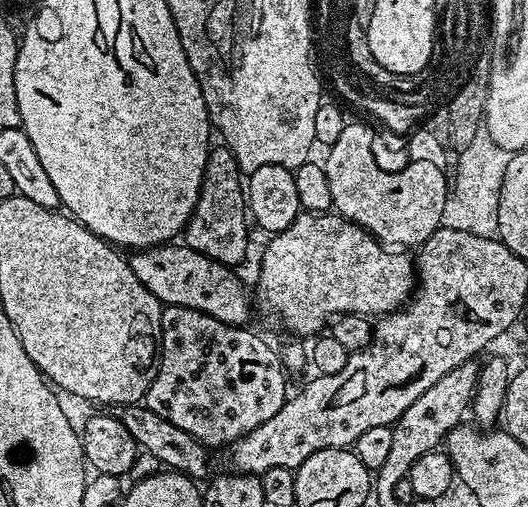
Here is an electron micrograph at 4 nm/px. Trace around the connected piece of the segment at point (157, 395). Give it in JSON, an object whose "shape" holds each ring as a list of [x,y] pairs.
{"shape":[[[167,306],[162,311],[158,371],[144,404],[176,428],[192,432],[206,447],[226,448],[280,412],[288,397],[286,380],[279,351],[250,328],[230,326],[192,308]]]}

